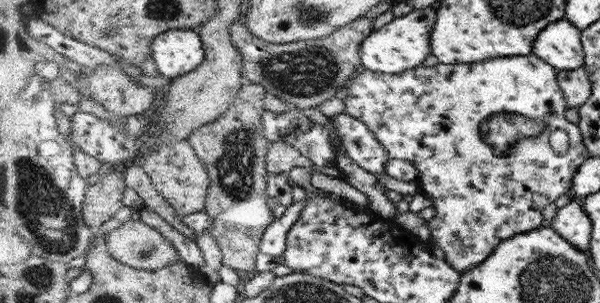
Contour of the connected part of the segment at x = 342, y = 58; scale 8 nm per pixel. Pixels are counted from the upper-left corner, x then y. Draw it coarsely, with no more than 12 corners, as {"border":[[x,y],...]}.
{"border":[[362,17],[329,36],[288,44],[231,34],[243,74],[305,111],[356,75]]}

